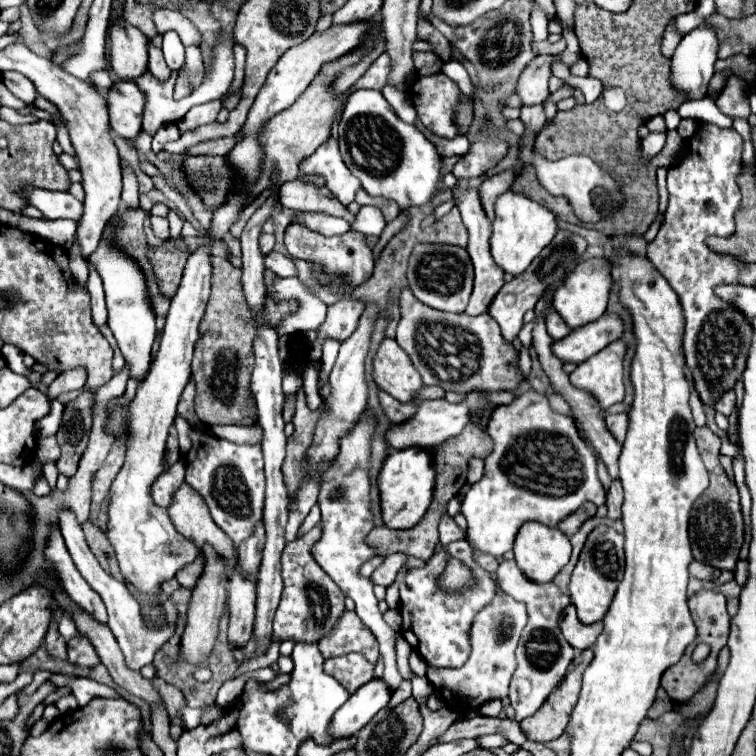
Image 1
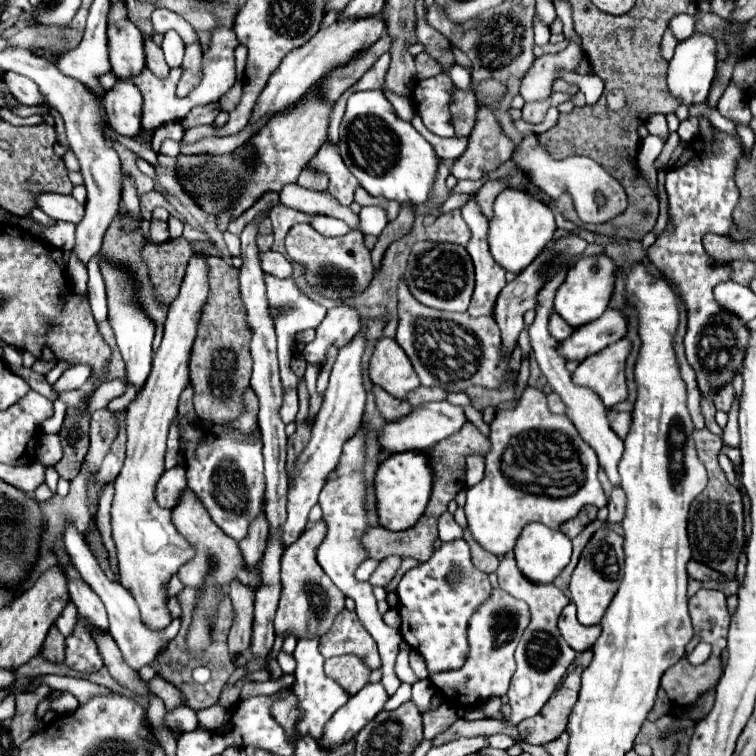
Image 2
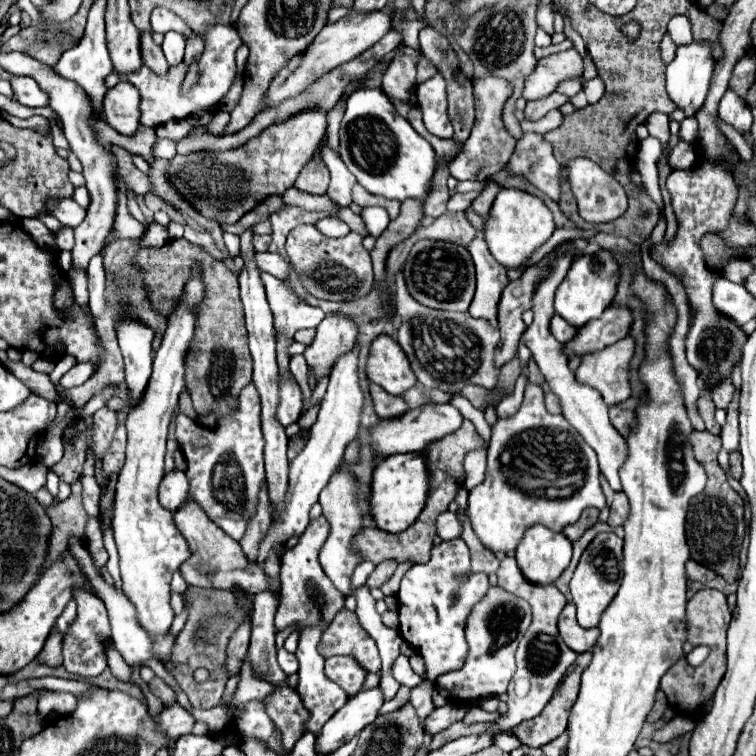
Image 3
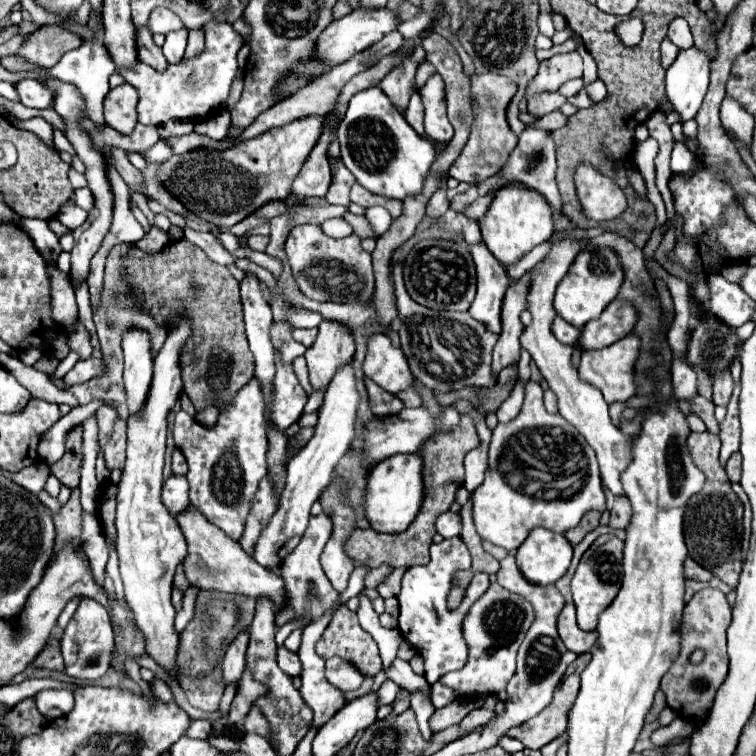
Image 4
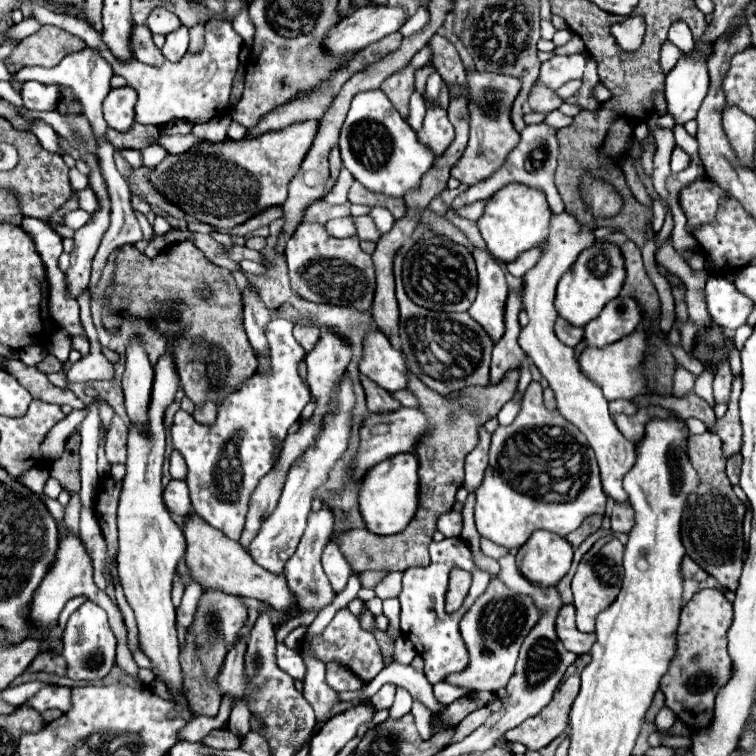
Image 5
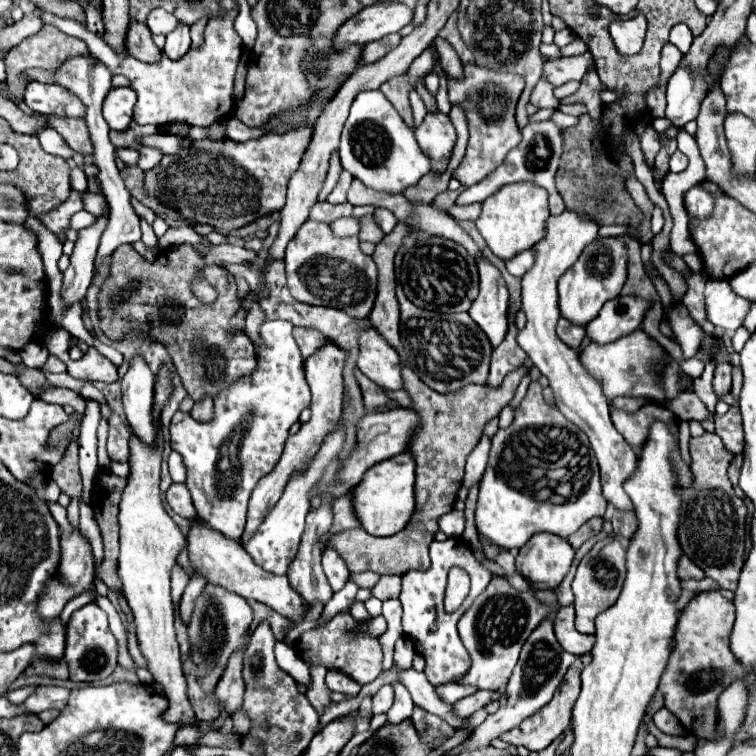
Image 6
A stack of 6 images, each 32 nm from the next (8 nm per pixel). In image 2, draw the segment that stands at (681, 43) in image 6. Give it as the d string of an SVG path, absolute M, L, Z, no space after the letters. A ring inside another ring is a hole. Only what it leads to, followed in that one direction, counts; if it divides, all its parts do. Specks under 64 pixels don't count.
M680 14L680 16L674 16L674 18L670 20L670 30L672 30L672 34L674 34L680 42L686 40L688 36L692 36L694 26L696 26L696 18L694 18L694 16L688 16L688 14Z

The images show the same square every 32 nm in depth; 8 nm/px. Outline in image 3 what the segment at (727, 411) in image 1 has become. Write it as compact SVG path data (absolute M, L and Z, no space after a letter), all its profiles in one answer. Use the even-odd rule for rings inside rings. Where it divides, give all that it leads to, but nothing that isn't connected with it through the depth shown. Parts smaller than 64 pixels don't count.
M726 380L724 384L716 386L716 392L712 392L712 400L716 404L716 408L728 408L730 400L734 396L734 386L732 386L732 380Z

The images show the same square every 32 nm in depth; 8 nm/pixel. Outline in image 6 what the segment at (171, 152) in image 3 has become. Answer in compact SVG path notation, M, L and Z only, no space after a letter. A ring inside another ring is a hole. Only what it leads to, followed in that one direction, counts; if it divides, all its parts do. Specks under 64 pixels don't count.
M142 146L140 150L140 160L138 160L138 168L142 168L142 170L150 170L150 168L154 168L160 160L162 160L162 150L158 150L158 148L150 148L150 146Z

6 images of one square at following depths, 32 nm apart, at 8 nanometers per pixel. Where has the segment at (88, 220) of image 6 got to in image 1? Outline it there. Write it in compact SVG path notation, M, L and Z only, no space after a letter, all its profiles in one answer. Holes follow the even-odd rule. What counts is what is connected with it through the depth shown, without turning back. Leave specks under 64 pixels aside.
M24 184L16 188L16 194L30 206L38 208L46 218L70 218L74 222L82 216L82 202L76 200L68 192L52 192L46 188L32 188L32 184Z

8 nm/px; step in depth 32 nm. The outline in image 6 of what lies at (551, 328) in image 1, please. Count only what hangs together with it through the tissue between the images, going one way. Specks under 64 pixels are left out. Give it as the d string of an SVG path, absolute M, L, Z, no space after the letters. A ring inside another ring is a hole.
M564 318L558 320L556 332L558 332L560 340L562 340L564 344L568 344L570 348L574 348L574 350L580 346L580 342L582 342L582 338L584 338L584 334L586 334L582 326L574 326L574 324L570 324L570 322L564 320Z

